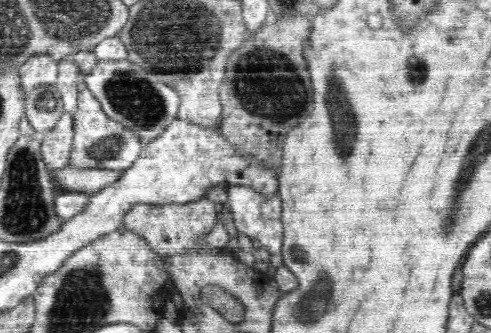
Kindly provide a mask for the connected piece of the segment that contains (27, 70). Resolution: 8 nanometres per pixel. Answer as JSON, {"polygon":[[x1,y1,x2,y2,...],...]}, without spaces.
{"polygon":[[35,54,19,67,25,97,39,85,55,84,59,75,58,63,47,54]]}

